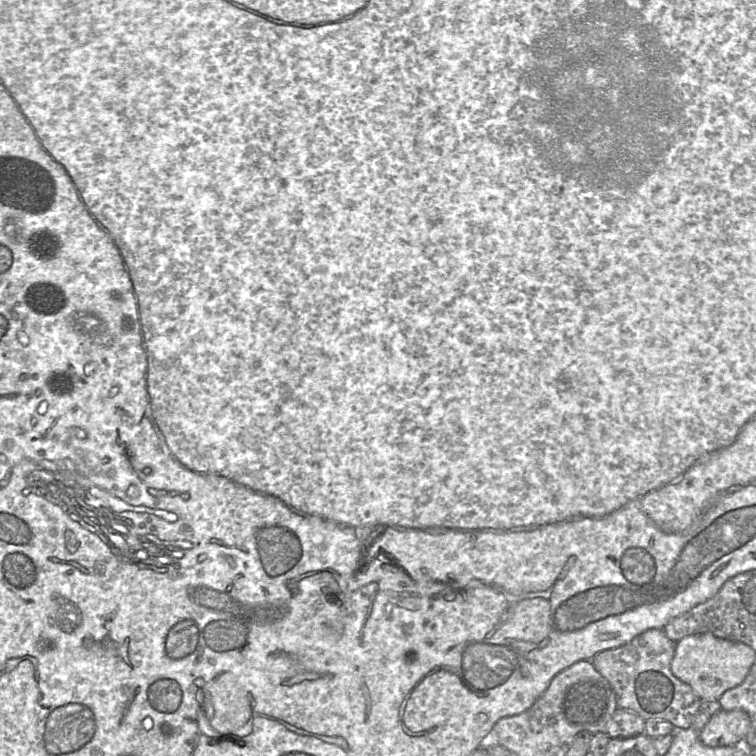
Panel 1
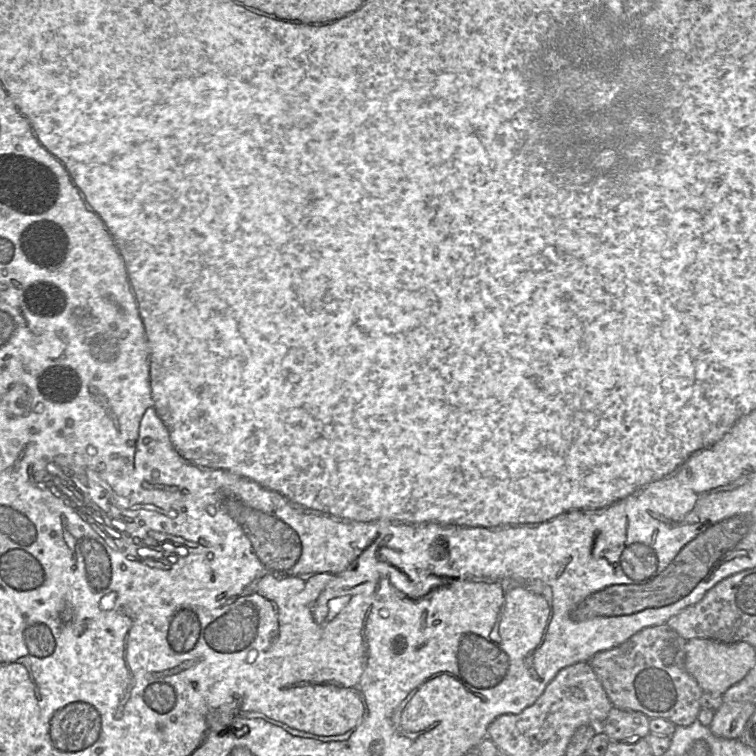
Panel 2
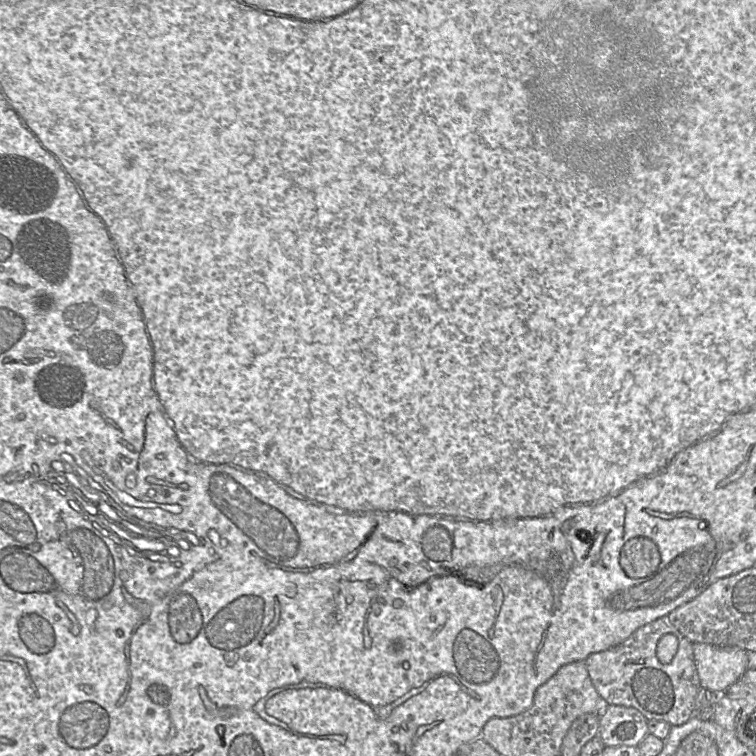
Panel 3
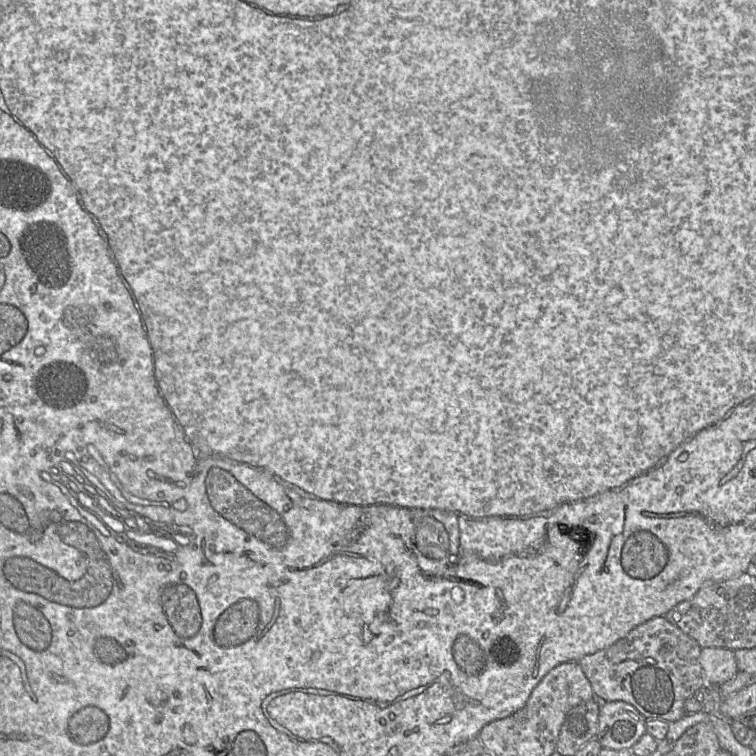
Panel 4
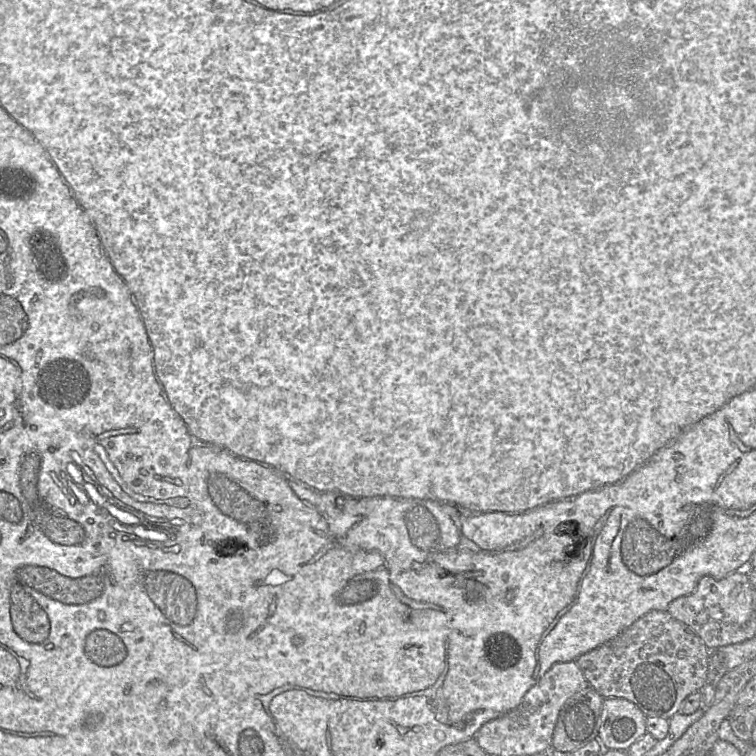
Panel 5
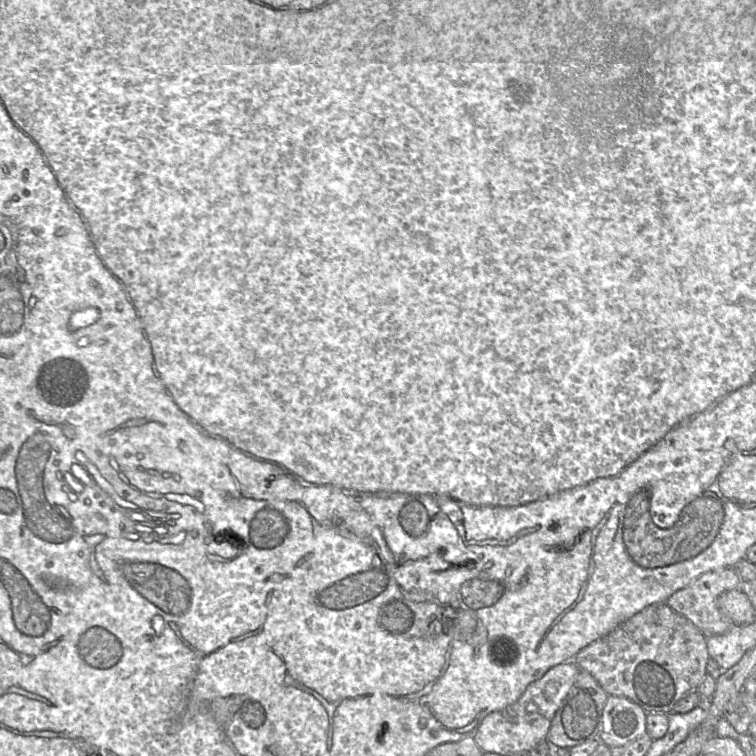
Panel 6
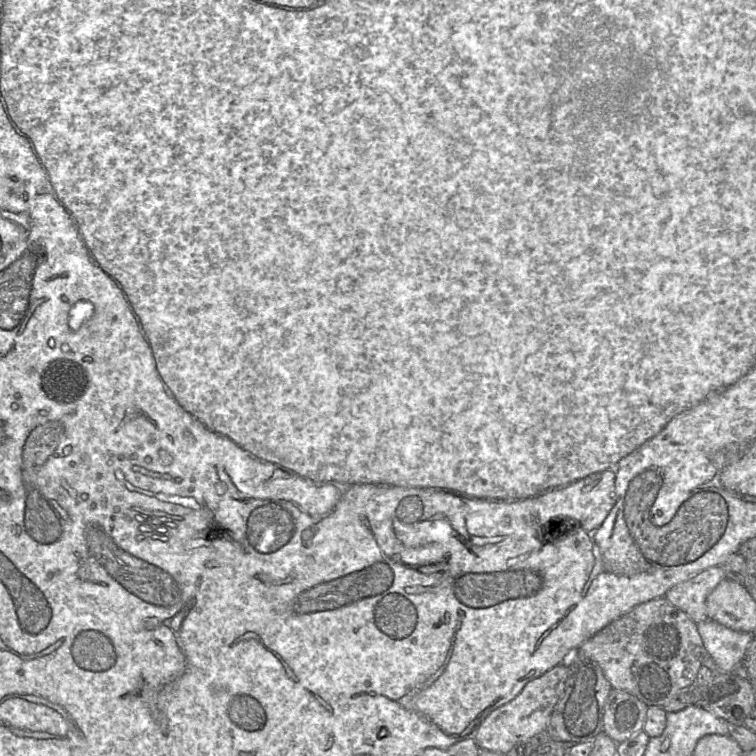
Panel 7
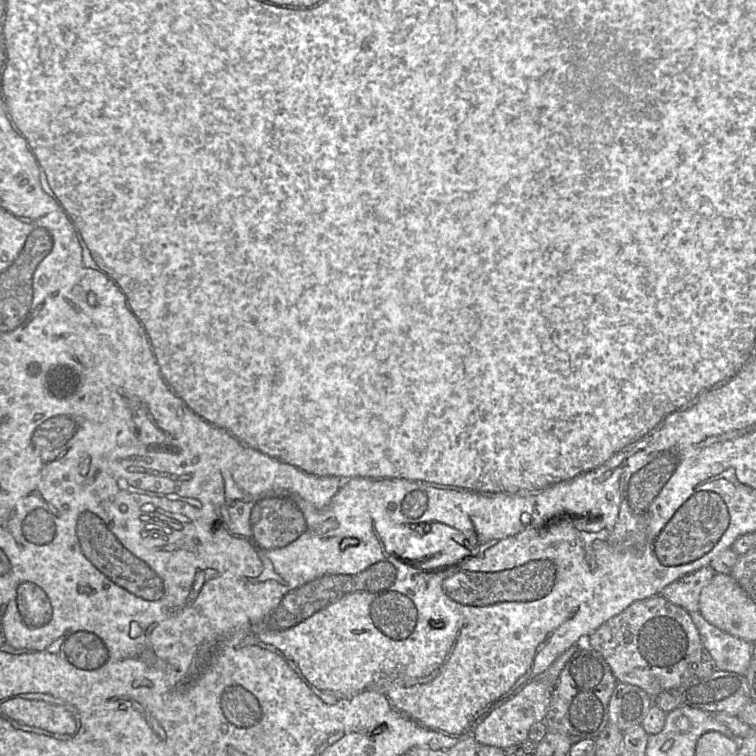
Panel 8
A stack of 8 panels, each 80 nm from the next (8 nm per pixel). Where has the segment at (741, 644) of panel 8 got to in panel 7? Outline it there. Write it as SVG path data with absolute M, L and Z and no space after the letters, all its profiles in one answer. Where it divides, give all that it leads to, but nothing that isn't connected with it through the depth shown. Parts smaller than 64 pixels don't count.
M712 620L697 623L697 629L707 654L714 660L721 672L737 672L745 660L746 649L752 642L754 634L738 632Z

